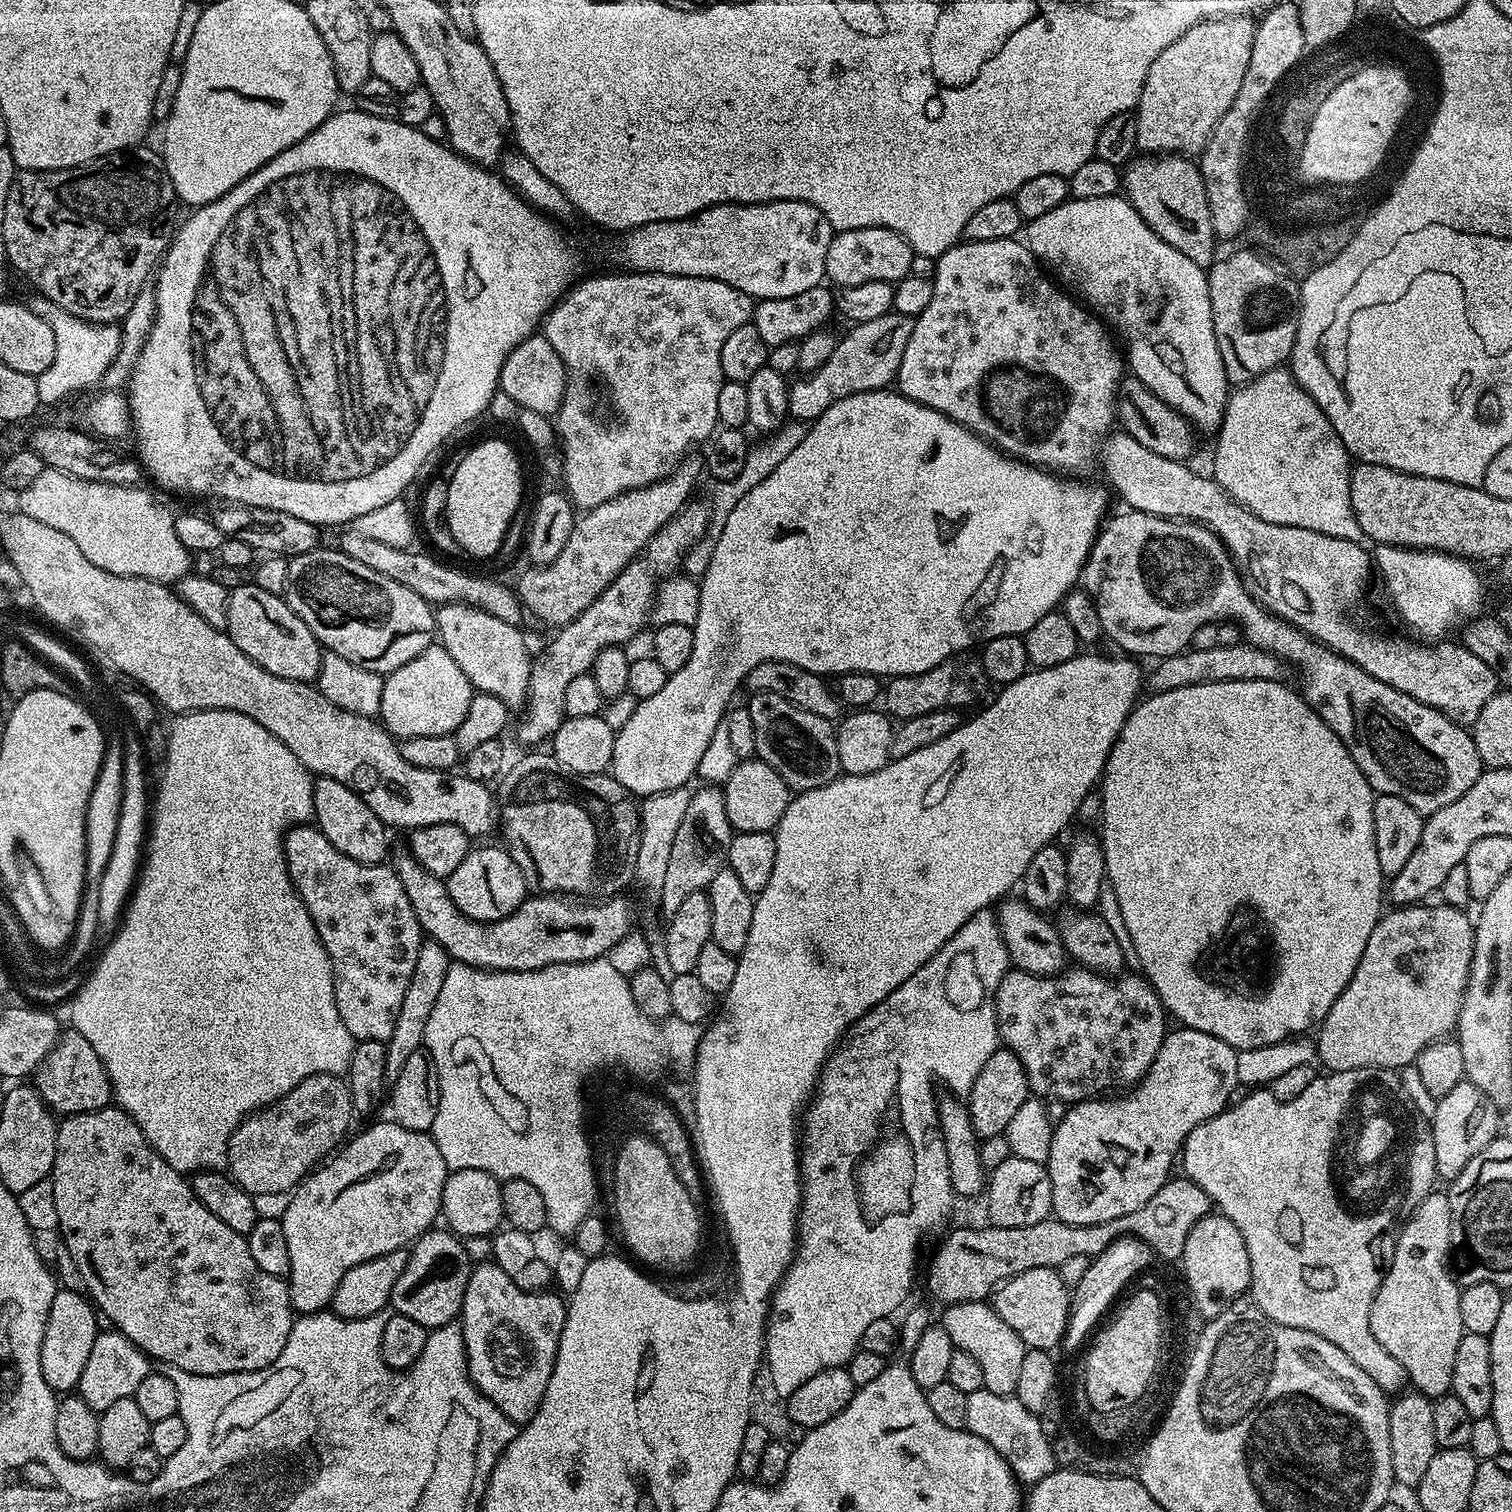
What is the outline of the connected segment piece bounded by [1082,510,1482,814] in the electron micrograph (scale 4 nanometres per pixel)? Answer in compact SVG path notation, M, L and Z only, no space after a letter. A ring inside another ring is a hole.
M1124 510L1121 516L1116 516L1113 520L1112 517L1105 519L1100 533L1096 535L1096 540L1092 543L1088 561L1084 563L1082 588L1083 591L1091 596L1094 606L1098 610L1101 633L1105 637L1109 636L1120 647L1119 651L1121 653L1131 654L1136 658L1141 658L1140 656L1156 656L1155 658L1176 656L1191 645L1192 635L1194 630L1198 630L1198 626L1206 626L1207 624L1219 625L1221 623L1220 620L1233 620L1234 623L1240 624L1241 630L1244 631L1243 639L1247 643L1253 644L1255 648L1261 648L1270 654L1274 654L1279 660L1283 660L1285 664L1295 669L1295 671L1296 668L1300 671L1300 684L1298 683L1300 695L1319 714L1322 722L1326 722L1326 726L1330 726L1330 730L1334 730L1334 734L1338 734L1338 738L1342 738L1342 746L1346 746L1346 750L1350 750L1350 758L1354 758L1354 762L1358 762L1358 770L1362 770L1366 782L1370 782L1373 793L1381 796L1397 796L1402 798L1402 802L1410 802L1410 806L1414 806L1414 810L1418 810L1421 814L1427 814L1442 810L1442 806L1450 806L1450 802L1455 802L1456 799L1462 798L1462 794L1466 794L1466 790L1470 790L1470 786L1474 786L1474 782L1481 774L1480 755L1472 741L1472 733L1465 725L1455 724L1455 722L1450 718L1446 718L1438 710L1434 710L1430 706L1410 698L1410 694L1402 694L1398 690L1394 690L1394 686L1386 686L1386 682L1378 682L1378 678L1366 674L1366 670L1362 670L1353 660L1340 656L1338 653L1333 652L1331 648L1321 644L1319 640L1312 639L1311 636L1308 636L1302 630L1298 630L1294 625L1288 624L1283 618L1268 612L1245 588L1245 582L1242 579L1241 573L1237 571L1236 564L1232 560L1227 546L1223 544L1211 529L1205 528L1202 524L1192 523L1189 520L1168 519L1133 510Z

